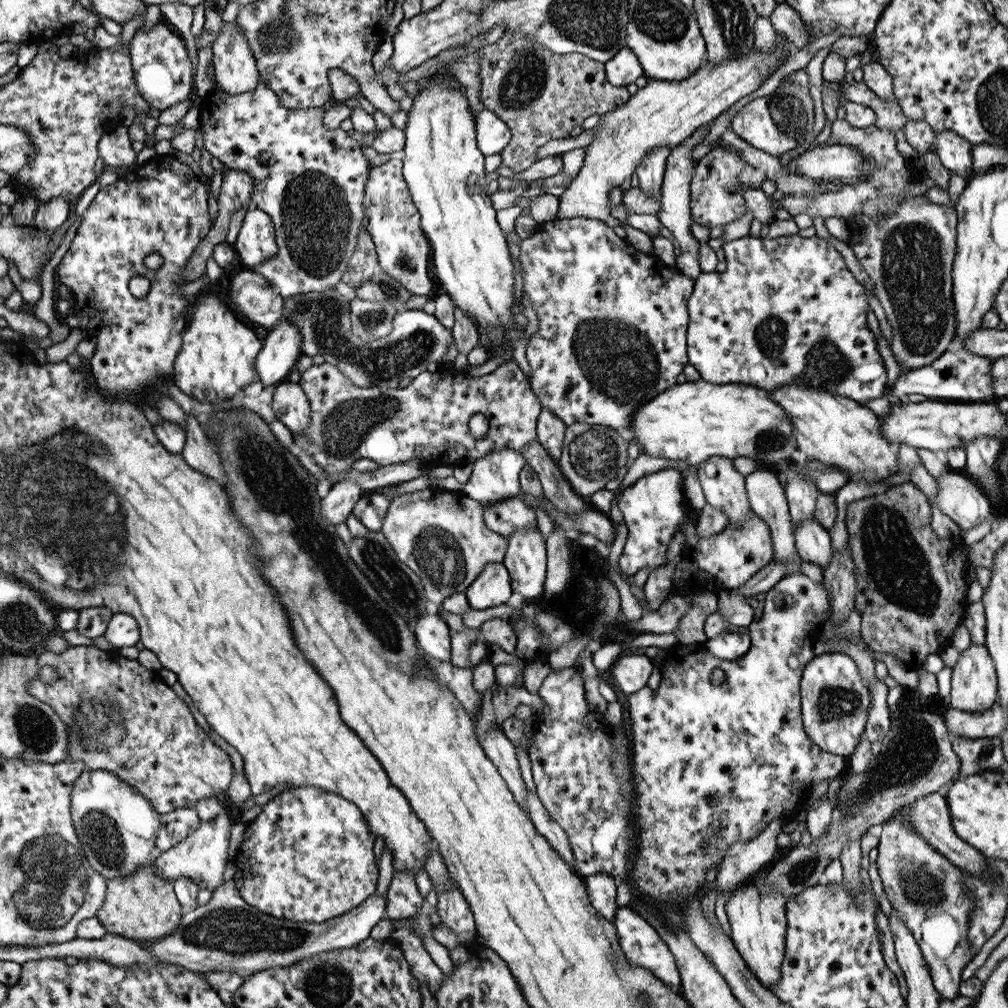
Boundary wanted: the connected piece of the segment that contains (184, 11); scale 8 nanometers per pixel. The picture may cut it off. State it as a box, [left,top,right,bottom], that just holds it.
[160,3,201,74]

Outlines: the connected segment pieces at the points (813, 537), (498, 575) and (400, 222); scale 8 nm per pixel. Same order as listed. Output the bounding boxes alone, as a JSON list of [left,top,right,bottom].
[[795,517,833,570],[466,562,512,610],[363,160,437,296]]

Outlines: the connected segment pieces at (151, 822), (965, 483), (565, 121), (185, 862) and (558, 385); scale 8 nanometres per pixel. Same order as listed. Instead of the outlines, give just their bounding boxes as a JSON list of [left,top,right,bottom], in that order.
[[71,769,162,880],[935,473,991,535],[480,32,633,173],[154,808,232,890],[519,217,693,429]]

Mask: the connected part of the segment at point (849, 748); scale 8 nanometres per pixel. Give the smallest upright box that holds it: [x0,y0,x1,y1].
[800,653,872,757]

